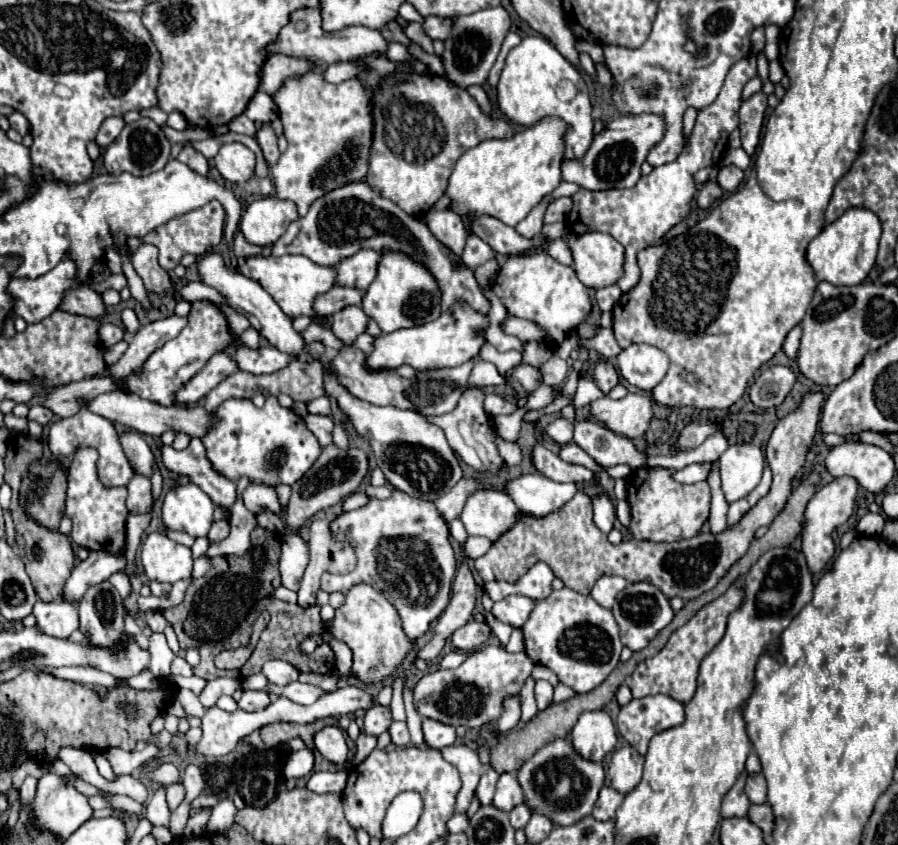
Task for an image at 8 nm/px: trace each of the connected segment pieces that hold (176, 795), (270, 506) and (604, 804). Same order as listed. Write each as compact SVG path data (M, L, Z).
M172 784L166 790L166 800L168 800L168 808L176 810L178 804L184 800L184 788L180 784Z
M250 484L246 490L244 490L244 506L258 514L260 510L272 510L274 514L280 512L280 502L278 502L278 496L276 496L276 490L272 486L266 486L266 484Z
M604 786L600 790L600 796L596 800L596 806L592 810L592 816L596 820L614 820L616 810L622 804L622 800L624 800L624 794L616 792L612 786Z

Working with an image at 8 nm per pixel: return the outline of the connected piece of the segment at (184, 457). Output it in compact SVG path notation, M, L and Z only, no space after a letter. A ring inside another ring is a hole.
M192 438L186 450L174 450L172 446L160 446L162 464L174 474L186 474L190 480L200 486L214 504L230 508L236 500L236 482L228 480L214 470L212 462L206 456L206 448L200 438Z

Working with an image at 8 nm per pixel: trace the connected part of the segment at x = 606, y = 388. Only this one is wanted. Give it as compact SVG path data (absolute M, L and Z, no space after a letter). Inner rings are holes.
M598 362L598 364L594 364L594 366L590 368L590 376L592 376L594 384L596 384L604 394L608 394L608 392L618 384L618 374L616 374L614 366L608 364L608 362Z

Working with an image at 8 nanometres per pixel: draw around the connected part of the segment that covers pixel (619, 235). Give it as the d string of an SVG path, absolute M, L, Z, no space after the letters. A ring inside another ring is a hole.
M748 56L730 68L718 98L710 106L698 110L694 132L690 136L692 142L682 150L682 154L674 162L656 166L648 176L640 176L640 180L632 188L624 188L624 190L612 188L608 192L578 190L572 196L572 202L574 202L572 212L576 212L574 214L576 224L582 224L584 232L606 232L624 246L624 274L617 284L622 292L631 290L640 279L636 254L656 244L672 226L680 224L688 216L690 202L696 194L694 174L700 168L714 166L720 162L722 154L728 148L728 136L738 126L738 108L742 104L742 88L754 76L756 76L756 56Z

